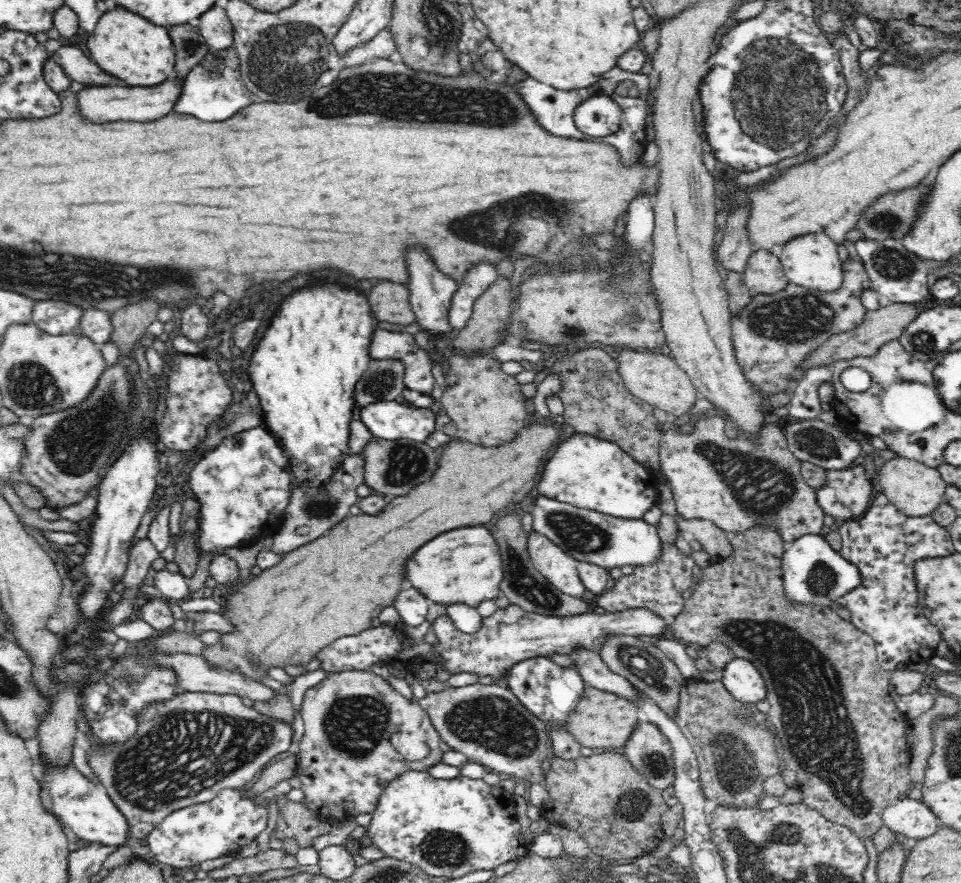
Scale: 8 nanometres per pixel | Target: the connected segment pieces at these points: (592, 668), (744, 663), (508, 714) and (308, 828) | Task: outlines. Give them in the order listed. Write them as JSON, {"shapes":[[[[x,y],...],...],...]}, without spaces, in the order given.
{"shapes":[[[[580,649],[574,651],[570,658],[578,663],[578,672],[587,686],[620,695],[637,706],[637,700],[641,697],[642,692],[636,688],[635,684],[632,684],[632,681],[611,672],[598,653]]],[[[735,656],[718,678],[736,700],[750,707],[767,697],[768,690],[763,676],[748,660]]],[[[475,683],[458,688],[448,686],[440,692],[427,693],[424,698],[416,701],[428,713],[439,737],[451,750],[462,752],[470,761],[483,764],[488,770],[502,777],[523,781],[527,786],[545,782],[547,771],[542,768],[542,764],[553,756],[548,725],[538,716],[534,716],[507,686],[498,683],[491,685]]],[[[284,795],[278,797],[278,808],[283,813],[283,820],[288,832],[295,839],[300,849],[313,847],[313,840],[322,834],[328,834],[331,824],[322,822],[320,817],[307,810],[302,803],[290,803]]]]}

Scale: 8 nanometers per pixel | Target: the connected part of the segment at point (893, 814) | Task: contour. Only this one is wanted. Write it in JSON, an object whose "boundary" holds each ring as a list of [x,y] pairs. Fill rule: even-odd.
{"boundary":[[[907,796],[904,800],[898,800],[898,802],[894,803],[892,806],[885,808],[883,810],[882,820],[890,831],[894,834],[902,834],[902,836],[906,836],[908,840],[910,840],[910,838],[920,840],[920,838],[932,836],[932,834],[936,832],[936,828],[938,828],[938,818],[936,818],[936,815],[932,813],[930,808],[923,802],[909,800]]]}

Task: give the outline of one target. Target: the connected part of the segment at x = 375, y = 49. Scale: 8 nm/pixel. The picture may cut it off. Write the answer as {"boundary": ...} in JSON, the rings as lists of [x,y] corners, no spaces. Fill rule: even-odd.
{"boundary":[[[390,29],[378,32],[368,43],[348,50],[340,55],[342,66],[352,68],[374,59],[388,59],[397,49]]]}

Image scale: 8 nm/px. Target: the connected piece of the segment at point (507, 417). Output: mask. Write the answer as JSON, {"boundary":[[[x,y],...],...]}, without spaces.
{"boundary":[[[453,354],[446,362],[446,371],[458,375],[454,386],[446,387],[440,398],[450,420],[456,425],[457,438],[485,447],[496,447],[510,442],[528,422],[526,399],[520,391],[520,383],[514,376],[505,374],[500,363],[488,356],[464,357]]]}

